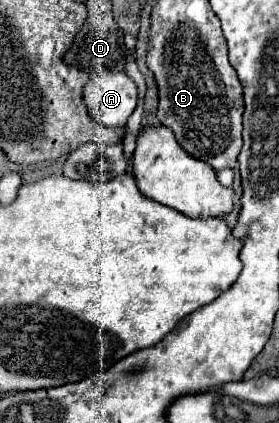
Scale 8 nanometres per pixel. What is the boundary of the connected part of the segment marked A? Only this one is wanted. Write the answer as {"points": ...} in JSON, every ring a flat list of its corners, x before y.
{"points":[[102,71,84,85,84,103,104,127,124,127,138,107,138,87,126,73]]}

